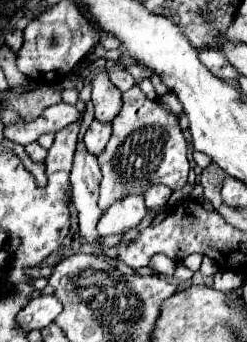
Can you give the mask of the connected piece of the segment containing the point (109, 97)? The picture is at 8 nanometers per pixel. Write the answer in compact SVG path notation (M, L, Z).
M107 71L93 73L89 77L91 83L91 101L95 105L95 119L97 121L113 121L121 111L121 91L109 81Z

